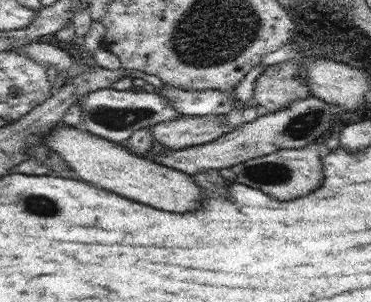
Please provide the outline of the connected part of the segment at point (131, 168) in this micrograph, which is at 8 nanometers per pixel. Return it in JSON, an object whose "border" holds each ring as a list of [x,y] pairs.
{"border":[[[58,125],[46,137],[46,145],[60,155],[64,165],[70,167],[78,179],[82,179],[86,183],[94,183],[94,185],[104,187],[122,197],[146,203],[156,209],[174,211],[174,213],[192,211],[200,205],[200,189],[192,181],[192,177],[188,177],[186,173],[180,173],[176,169],[168,169],[164,165],[138,157],[138,155],[130,153],[128,149],[116,145],[114,141],[96,137],[80,127]]]}

